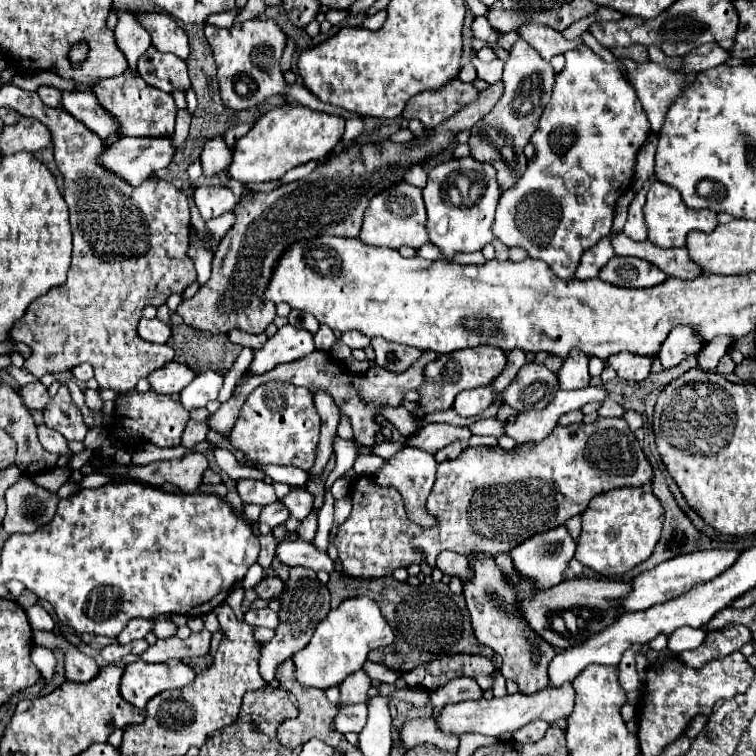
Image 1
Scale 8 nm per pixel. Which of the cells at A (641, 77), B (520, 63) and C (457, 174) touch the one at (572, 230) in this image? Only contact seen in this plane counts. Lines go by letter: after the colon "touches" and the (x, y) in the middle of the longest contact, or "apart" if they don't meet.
A: touches (641, 104)
B: touches (544, 108)
C: touches (494, 216)

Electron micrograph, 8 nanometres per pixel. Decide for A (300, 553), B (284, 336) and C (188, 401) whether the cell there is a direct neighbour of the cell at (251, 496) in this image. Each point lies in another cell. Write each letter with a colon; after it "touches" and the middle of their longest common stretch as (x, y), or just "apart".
A: apart
B: apart
C: apart

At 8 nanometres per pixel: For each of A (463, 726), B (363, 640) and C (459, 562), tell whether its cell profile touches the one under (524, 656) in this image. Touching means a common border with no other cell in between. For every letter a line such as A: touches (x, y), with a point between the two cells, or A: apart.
A: touches (534, 692)
B: apart
C: touches (473, 571)

